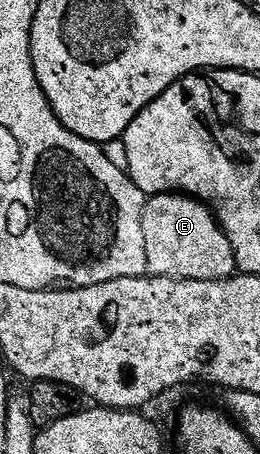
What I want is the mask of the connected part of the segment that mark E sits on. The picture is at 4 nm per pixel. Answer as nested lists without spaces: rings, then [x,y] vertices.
[[[156,193],[143,203],[141,231],[145,235],[147,273],[153,277],[181,277],[220,281],[236,276],[233,247],[214,213],[202,201],[181,193]]]

